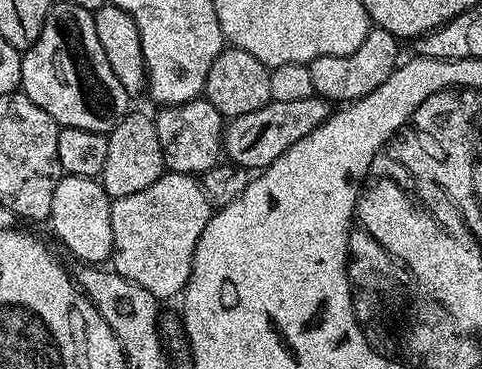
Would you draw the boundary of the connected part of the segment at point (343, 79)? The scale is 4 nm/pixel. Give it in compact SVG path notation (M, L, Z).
M372 27L358 51L341 57L319 57L309 61L307 66L310 80L314 83L314 94L329 103L347 103L370 95L370 91L382 87L382 83L386 83L397 65L401 64L400 45L401 42L390 31Z

